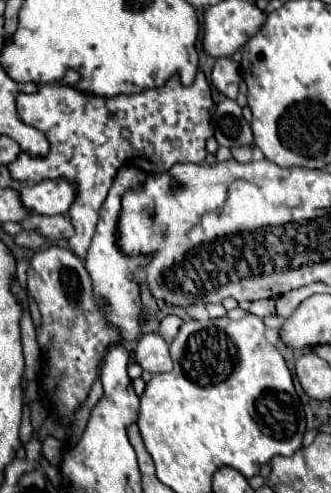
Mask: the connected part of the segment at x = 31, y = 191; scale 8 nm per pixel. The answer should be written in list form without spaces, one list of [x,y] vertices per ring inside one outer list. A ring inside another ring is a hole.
[[[44,180],[32,186],[22,186],[18,190],[20,202],[28,212],[42,216],[66,214],[72,204],[72,186],[60,180]]]

